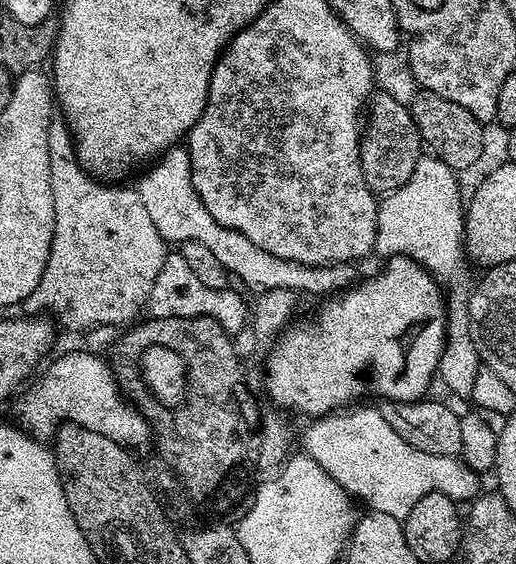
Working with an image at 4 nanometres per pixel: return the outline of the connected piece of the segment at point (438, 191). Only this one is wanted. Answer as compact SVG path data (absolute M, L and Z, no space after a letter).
M431 154L421 155L410 182L387 193L379 201L376 217L375 251L387 258L391 255L408 256L418 261L437 279L456 277L466 265L464 251L465 201L460 201L457 173L446 162Z

